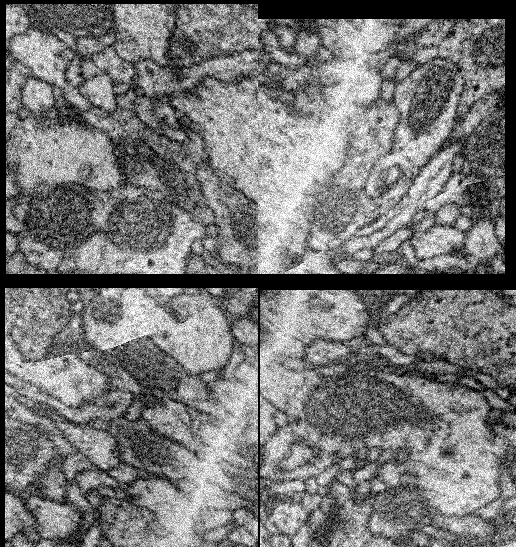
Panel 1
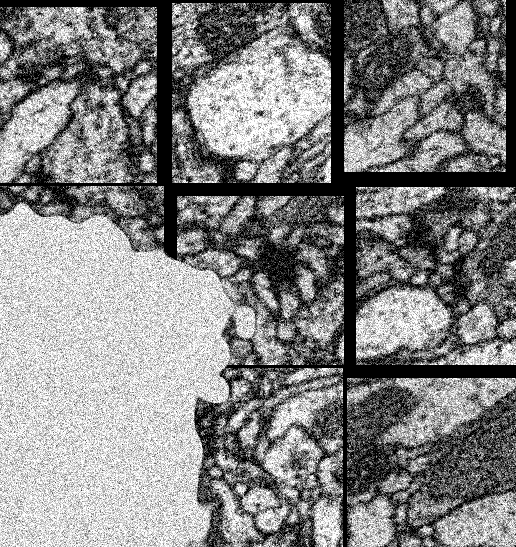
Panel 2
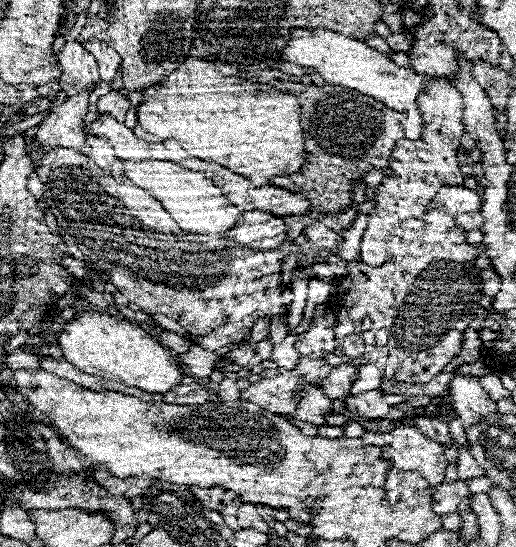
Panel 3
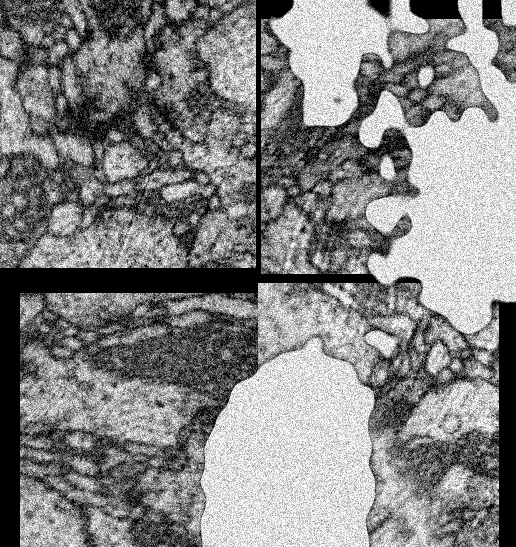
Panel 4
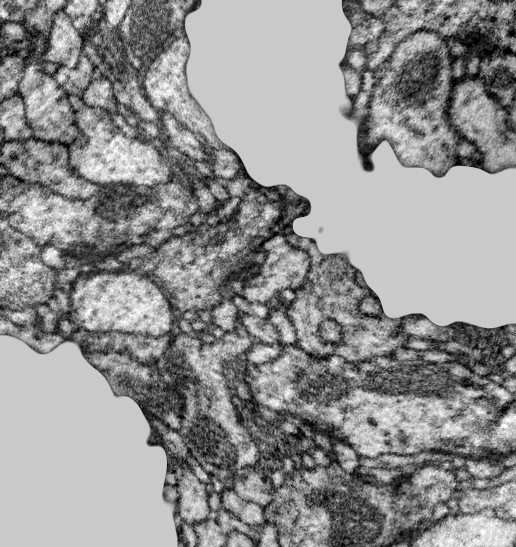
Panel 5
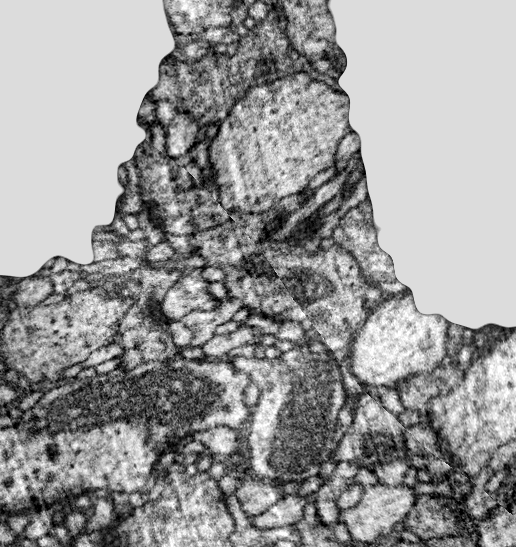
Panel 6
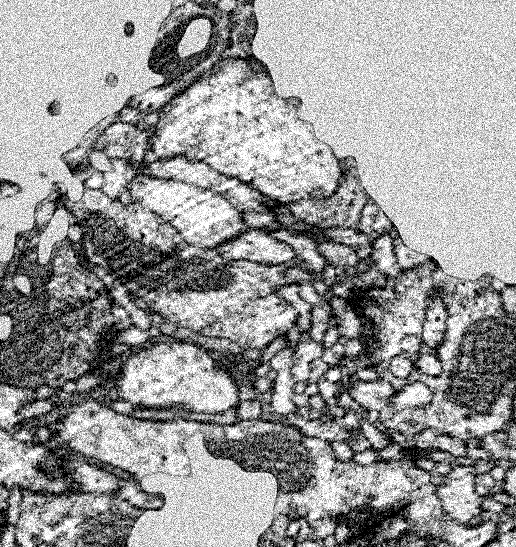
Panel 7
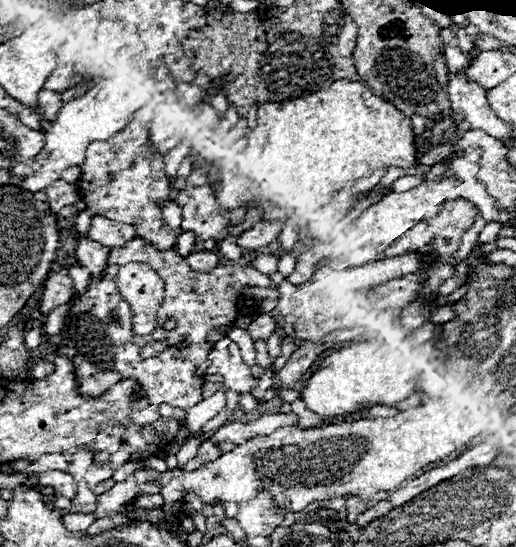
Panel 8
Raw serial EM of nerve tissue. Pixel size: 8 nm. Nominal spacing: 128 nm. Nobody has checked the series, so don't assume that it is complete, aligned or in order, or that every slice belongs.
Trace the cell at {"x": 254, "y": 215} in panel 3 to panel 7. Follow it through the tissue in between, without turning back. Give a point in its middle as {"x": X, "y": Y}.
{"x": 255, "y": 246}

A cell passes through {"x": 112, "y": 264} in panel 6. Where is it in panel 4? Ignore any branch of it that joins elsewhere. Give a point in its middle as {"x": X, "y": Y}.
{"x": 167, "y": 176}

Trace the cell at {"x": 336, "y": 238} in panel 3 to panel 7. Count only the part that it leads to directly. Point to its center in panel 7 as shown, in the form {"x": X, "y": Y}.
{"x": 340, "y": 256}

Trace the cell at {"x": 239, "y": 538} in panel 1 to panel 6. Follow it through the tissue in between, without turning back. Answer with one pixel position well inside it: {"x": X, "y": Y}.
{"x": 350, "y": 498}

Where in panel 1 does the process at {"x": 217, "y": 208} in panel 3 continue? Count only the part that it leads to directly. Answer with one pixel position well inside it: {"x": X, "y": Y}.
{"x": 41, "y": 151}

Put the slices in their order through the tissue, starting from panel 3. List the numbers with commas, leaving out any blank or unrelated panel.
3, 7, 8, 2, 5, 6, 4, 1

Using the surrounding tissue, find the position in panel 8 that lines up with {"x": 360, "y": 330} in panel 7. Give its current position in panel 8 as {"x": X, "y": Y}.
{"x": 220, "y": 319}

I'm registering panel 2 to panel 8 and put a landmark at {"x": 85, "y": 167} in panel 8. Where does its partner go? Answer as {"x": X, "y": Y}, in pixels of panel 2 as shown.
{"x": 46, "y": 158}

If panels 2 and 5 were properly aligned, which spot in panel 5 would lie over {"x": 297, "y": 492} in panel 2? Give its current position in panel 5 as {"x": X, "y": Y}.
{"x": 222, "y": 483}

